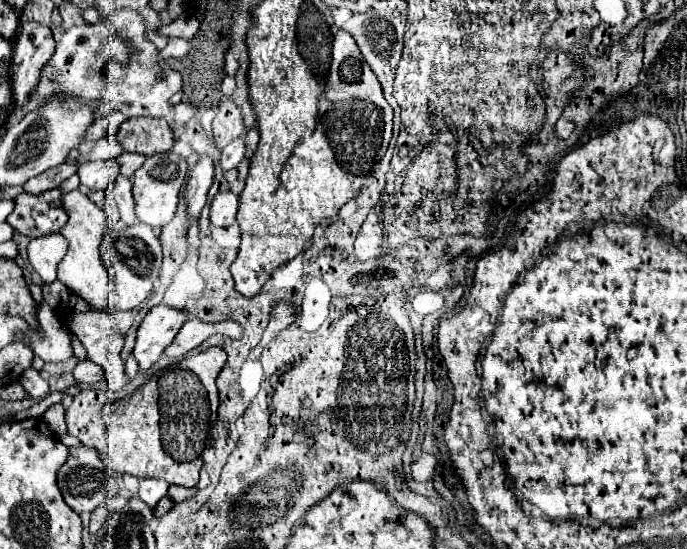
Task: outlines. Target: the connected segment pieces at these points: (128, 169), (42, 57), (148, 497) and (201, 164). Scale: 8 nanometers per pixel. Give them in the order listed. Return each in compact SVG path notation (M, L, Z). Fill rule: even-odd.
M122 153L116 161L118 161L118 165L120 165L120 173L122 173L124 177L132 177L134 171L136 171L138 167L142 167L142 163L146 161L146 157L144 157L144 155L138 155L138 153Z
M36 21L22 25L12 57L12 91L16 107L28 103L28 93L38 85L40 69L44 61L52 57L54 49L56 41L52 29Z
M140 479L140 487L138 487L138 497L154 507L162 497L166 497L166 489L168 489L168 483L166 481L160 481L160 479Z
M202 157L196 163L196 167L190 171L190 179L184 191L188 227L198 221L200 211L206 205L206 195L208 195L212 181L214 181L214 161L210 157Z

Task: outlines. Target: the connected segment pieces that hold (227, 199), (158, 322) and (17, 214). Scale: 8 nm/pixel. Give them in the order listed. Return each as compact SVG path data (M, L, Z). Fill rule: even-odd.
M220 191L210 205L210 221L216 227L228 227L236 219L238 195L232 191Z
M156 305L152 307L146 317L142 319L138 333L136 333L136 345L134 345L134 357L138 361L138 373L146 373L164 353L164 349L174 341L176 333L180 331L180 325L184 325L186 317L182 311L172 309L168 305Z
M52 189L40 195L22 193L16 197L16 209L8 215L6 221L30 239L58 233L60 225L68 221L66 211L60 207L60 201L60 189Z

